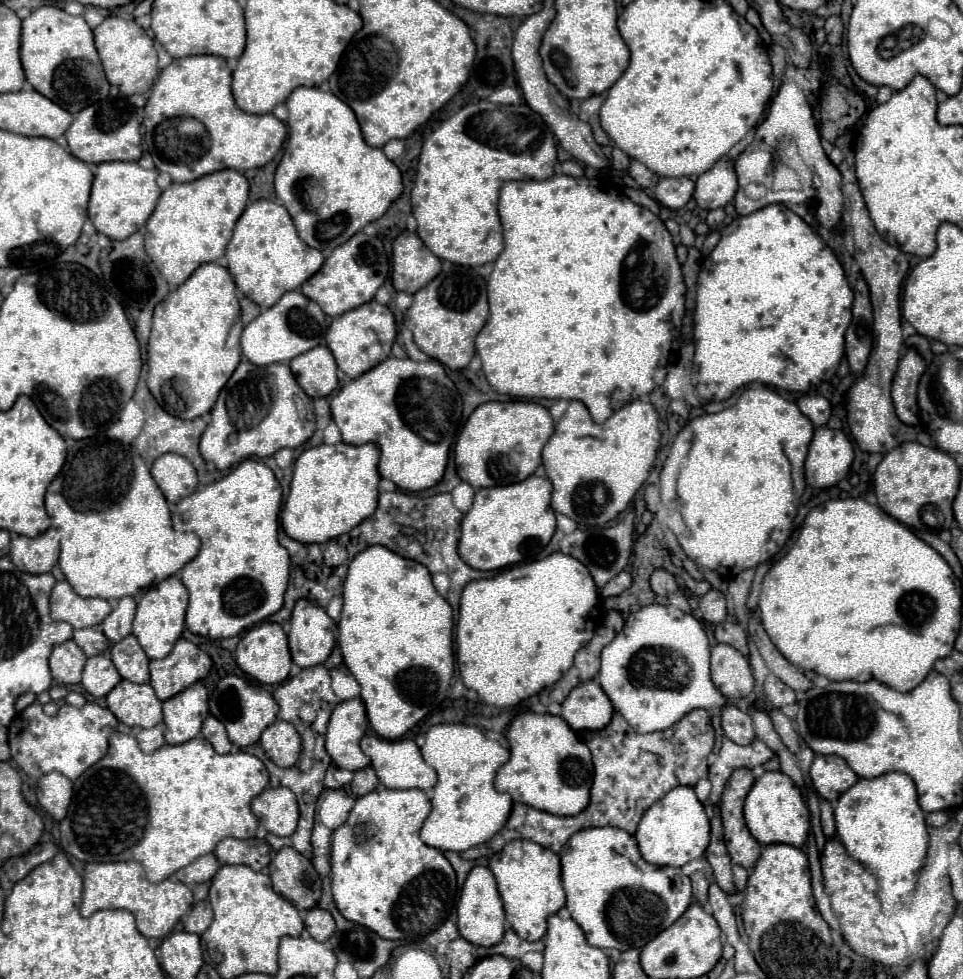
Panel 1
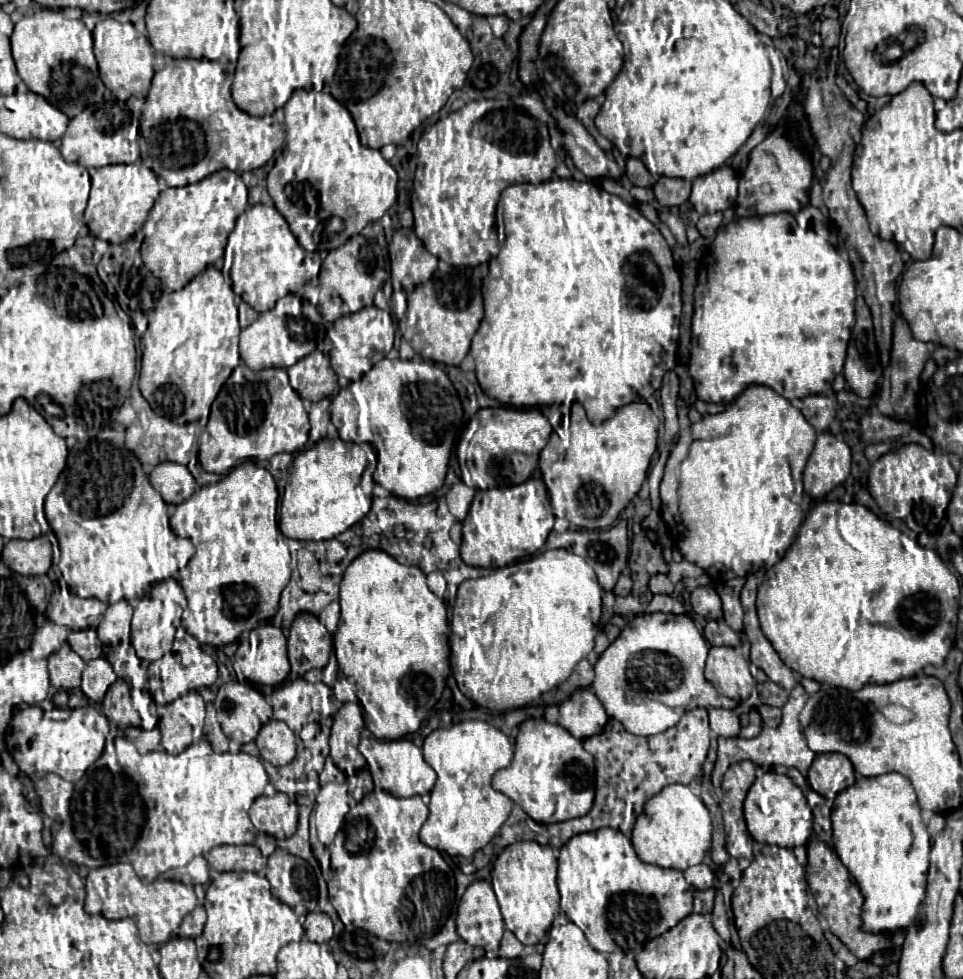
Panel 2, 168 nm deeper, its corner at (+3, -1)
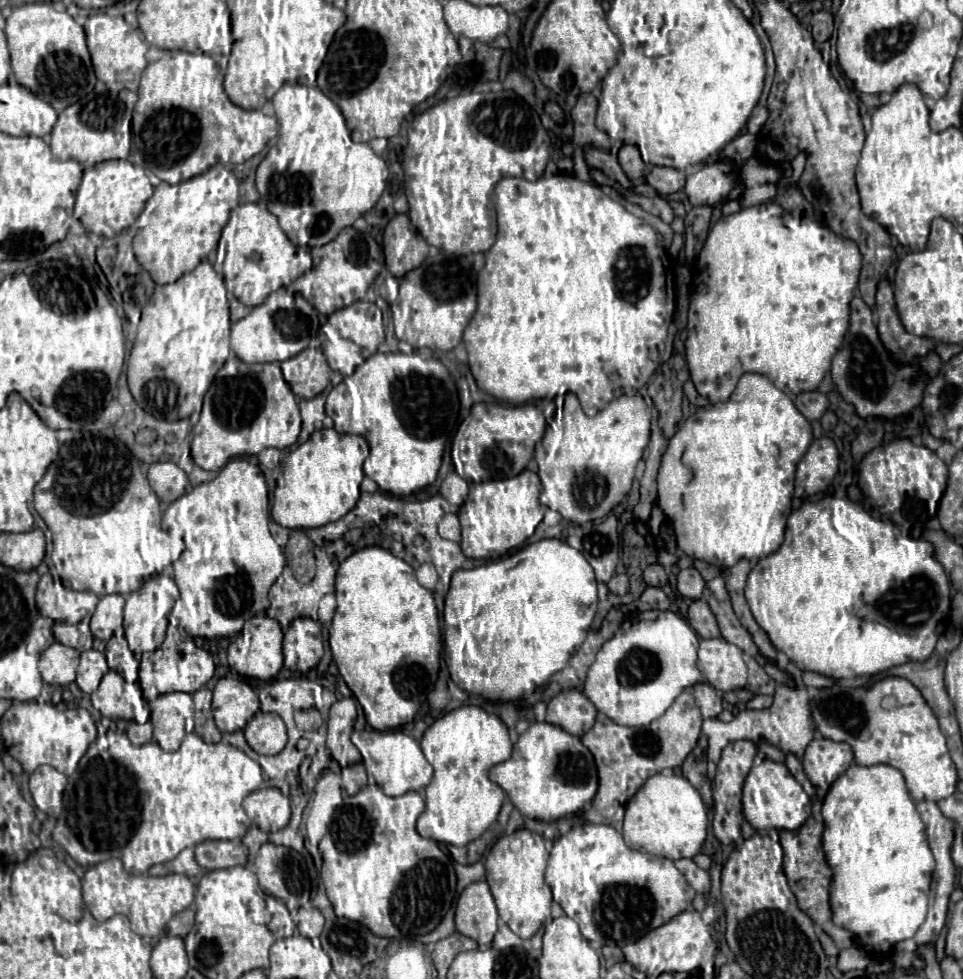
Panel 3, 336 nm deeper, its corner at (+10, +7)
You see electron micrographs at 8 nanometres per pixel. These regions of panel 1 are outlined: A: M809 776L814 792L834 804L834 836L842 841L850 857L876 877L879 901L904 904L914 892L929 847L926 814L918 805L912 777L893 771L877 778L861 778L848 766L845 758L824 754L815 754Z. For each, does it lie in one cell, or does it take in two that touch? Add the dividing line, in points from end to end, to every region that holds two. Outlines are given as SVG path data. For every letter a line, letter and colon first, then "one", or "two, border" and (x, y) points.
A: two, border (859, 777), (846, 790), (835, 803)

